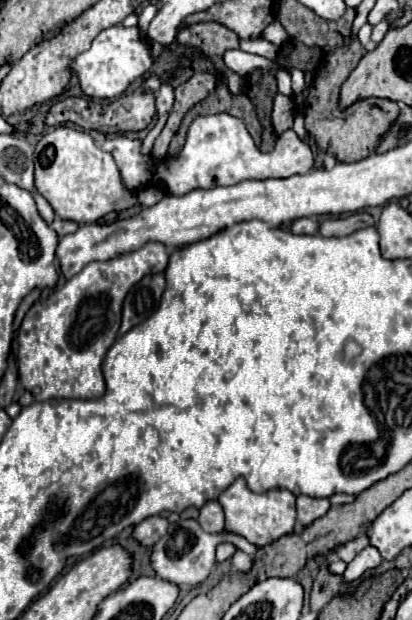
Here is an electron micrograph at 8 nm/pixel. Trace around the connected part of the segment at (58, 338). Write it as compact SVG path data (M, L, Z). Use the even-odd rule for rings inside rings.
M147 242L143 248L123 254L119 258L107 262L91 262L77 276L73 276L65 286L53 290L47 298L37 300L27 316L21 322L17 336L17 364L23 386L33 394L35 400L51 400L51 398L101 398L105 392L105 382L101 374L101 360L105 358L109 346L113 344L117 330L121 326L121 310L123 298L133 284L137 284L147 274L163 274L169 264L169 252L161 242Z

